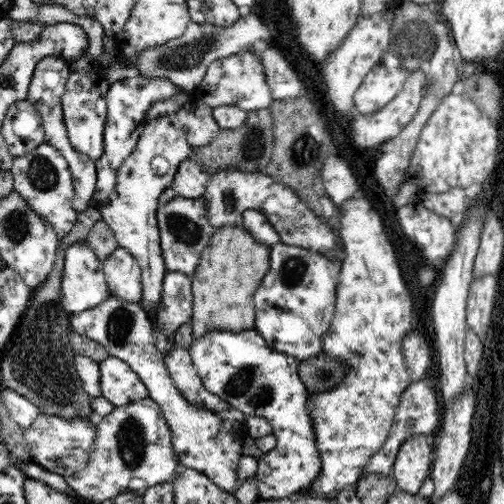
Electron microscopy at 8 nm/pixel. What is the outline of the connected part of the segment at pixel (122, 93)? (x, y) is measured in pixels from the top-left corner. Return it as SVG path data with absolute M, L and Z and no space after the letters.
M142 75L117 80L110 85L106 96L108 110L106 110L106 122L104 122L104 144L102 144L104 152L98 160L94 160L96 163L96 188L94 188L92 200L88 204L89 208L100 210L101 204L114 190L120 165L128 158L128 155L132 154L138 138L142 134L142 128L146 126L148 120L146 113L150 105L156 101L173 97L176 88L167 78L146 78Z

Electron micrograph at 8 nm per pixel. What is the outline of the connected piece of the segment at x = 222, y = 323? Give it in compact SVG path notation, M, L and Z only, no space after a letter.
M240 224L216 228L192 276L194 308L190 325L194 340L213 330L241 332L254 327L254 294L269 272L270 259L271 248L266 244L259 244L249 234L249 230Z

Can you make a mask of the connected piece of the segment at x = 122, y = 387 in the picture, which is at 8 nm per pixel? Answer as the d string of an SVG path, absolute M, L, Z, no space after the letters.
M108 356L99 365L100 396L104 396L114 406L124 406L149 397L148 387L126 362Z

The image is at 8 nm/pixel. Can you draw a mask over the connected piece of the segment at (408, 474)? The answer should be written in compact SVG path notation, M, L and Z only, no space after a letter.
M414 434L400 446L392 468L399 490L414 495L420 492L432 472L434 448L436 437L422 434Z

